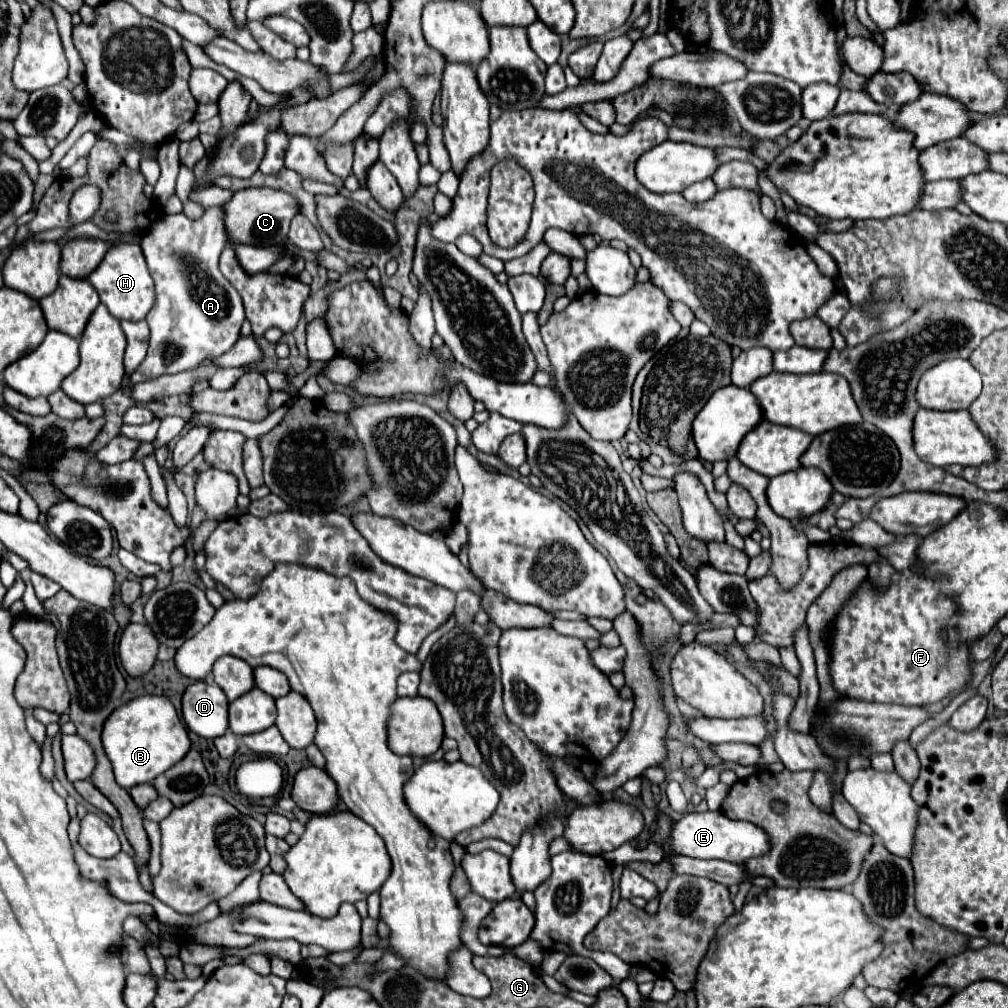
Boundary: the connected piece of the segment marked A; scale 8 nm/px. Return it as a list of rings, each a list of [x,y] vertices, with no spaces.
[[[206,208],[200,220],[190,220],[183,212],[160,216],[150,230],[140,238],[140,248],[146,256],[148,270],[156,284],[156,304],[146,316],[150,326],[150,348],[142,366],[130,374],[130,382],[138,384],[144,380],[158,378],[162,374],[178,374],[198,366],[206,358],[216,358],[230,350],[240,338],[240,326],[244,322],[244,306],[236,288],[218,270],[218,258],[226,246],[224,208]]]

